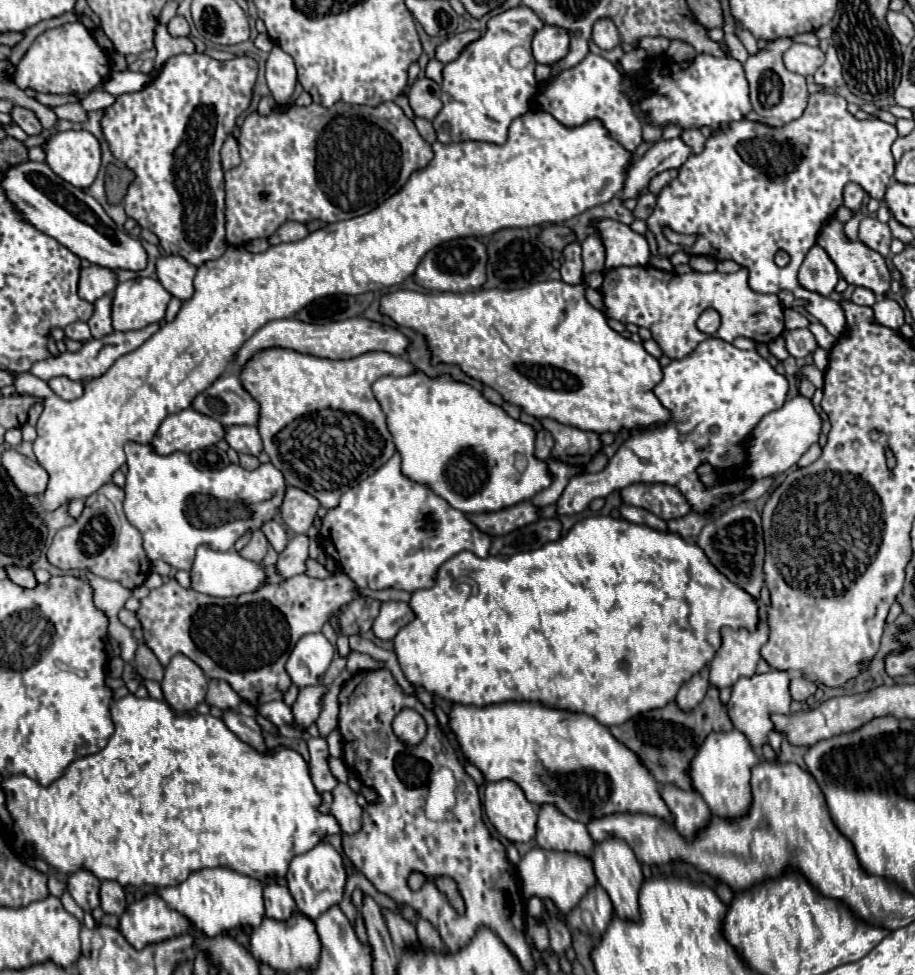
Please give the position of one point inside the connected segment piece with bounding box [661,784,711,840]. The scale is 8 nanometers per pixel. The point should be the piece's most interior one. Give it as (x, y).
(690, 813)

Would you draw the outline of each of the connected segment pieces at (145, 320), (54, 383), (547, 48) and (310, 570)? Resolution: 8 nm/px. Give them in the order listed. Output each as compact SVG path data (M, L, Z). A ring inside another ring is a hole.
M153 278L119 282L113 296L113 328L117 332L141 330L165 318L171 294Z
M61 376L57 380L49 380L49 386L63 400L75 400L75 398L79 398L83 394L83 384L73 382L73 380L65 380L65 376Z
M543 26L533 38L533 56L541 64L555 64L569 54L571 36L565 28Z
M307 560L307 572L305 574L309 574L311 578L329 578L329 576L333 576L333 572L331 570L327 570L323 564L319 564L319 562L315 562L315 560Z

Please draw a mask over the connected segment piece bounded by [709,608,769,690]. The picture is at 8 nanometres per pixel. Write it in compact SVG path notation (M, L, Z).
M761 608L759 614L761 614L761 622L755 632L749 632L745 628L721 630L723 644L709 664L709 682L717 690L733 686L741 676L755 674L755 666L761 658L759 650L767 642L767 634L769 634L765 608Z

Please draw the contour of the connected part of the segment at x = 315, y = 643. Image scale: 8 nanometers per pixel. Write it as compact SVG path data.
M305 634L287 660L287 674L299 688L317 684L333 658L331 642L321 634Z

